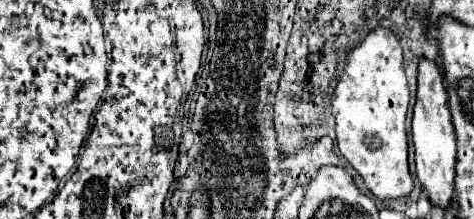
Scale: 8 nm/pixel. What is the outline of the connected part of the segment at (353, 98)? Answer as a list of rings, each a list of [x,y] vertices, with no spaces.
[[[376,27],[348,53],[330,107],[336,119],[338,149],[364,179],[370,193],[384,201],[408,197],[414,191],[404,127],[408,81],[402,67],[402,47],[390,29]]]

